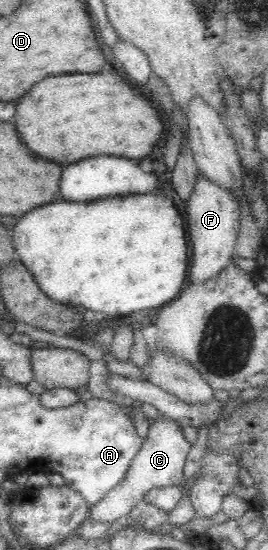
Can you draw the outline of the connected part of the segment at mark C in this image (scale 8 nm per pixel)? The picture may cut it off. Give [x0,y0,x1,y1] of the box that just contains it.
[89,414,190,524]

